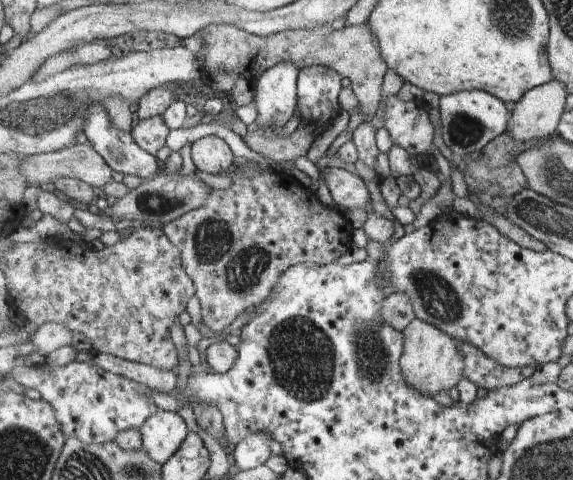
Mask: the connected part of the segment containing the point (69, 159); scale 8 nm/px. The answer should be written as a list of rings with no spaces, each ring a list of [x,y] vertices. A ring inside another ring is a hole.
[[[75,142],[70,147],[51,153],[39,153],[26,155],[26,159],[20,164],[21,172],[29,180],[29,185],[39,187],[40,184],[51,184],[61,178],[80,179],[92,187],[103,188],[113,180],[113,170],[103,159],[103,156],[93,148],[89,142]]]

